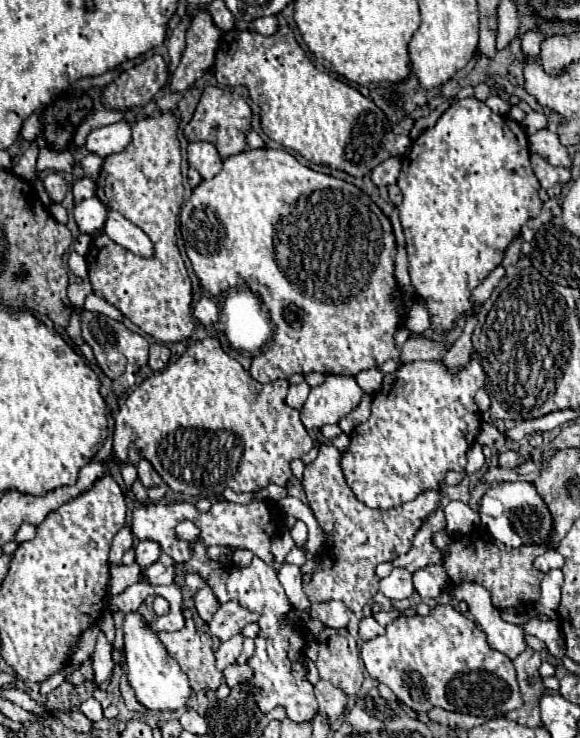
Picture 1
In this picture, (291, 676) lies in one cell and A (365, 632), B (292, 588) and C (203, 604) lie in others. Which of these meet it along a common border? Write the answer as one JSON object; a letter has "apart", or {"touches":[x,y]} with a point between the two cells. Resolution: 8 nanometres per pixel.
{"A":"apart","B":{"touches":[284,589]},"C":{"touches":[213,592]}}

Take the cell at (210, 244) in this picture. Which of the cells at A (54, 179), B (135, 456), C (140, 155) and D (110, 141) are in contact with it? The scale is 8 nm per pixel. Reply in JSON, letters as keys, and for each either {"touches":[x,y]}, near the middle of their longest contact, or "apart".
{"A":"apart","B":{"touches":[264,383]},"C":{"touches":[179,215]},"D":"apart"}

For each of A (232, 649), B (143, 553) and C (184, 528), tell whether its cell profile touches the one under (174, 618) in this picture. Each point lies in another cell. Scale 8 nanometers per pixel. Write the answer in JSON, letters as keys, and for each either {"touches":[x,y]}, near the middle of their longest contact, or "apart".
{"A":"apart","B":"apart","C":"apart"}

